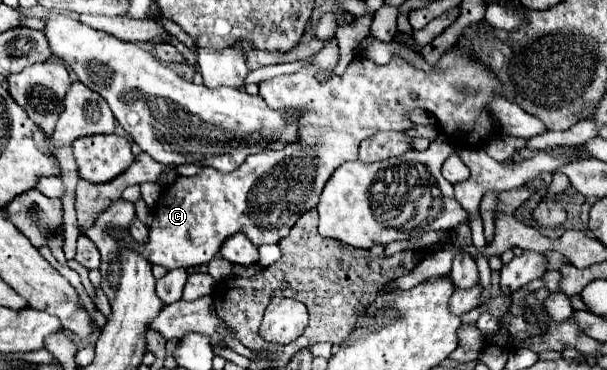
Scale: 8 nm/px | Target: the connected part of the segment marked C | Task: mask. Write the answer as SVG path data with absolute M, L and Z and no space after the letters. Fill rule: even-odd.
M332 41L328 47L324 47L320 53L316 53L312 57L312 65L300 69L294 75L280 75L280 77L262 81L260 95L264 97L264 101L272 109L294 109L294 107L308 109L308 113L300 119L302 121L300 123L300 137L302 139L298 143L286 145L282 151L268 151L266 149L262 153L250 155L232 173L220 173L214 169L200 169L194 177L178 177L168 189L162 191L160 199L152 207L154 219L152 219L152 225L148 227L148 241L144 245L134 241L134 251L138 251L152 265L162 265L166 269L176 269L176 267L190 269L190 267L210 263L218 255L222 243L238 231L248 235L248 239L256 247L260 247L264 243L278 243L280 239L284 239L290 233L290 229L294 227L294 223L298 221L298 217L302 213L316 207L320 193L322 193L326 181L330 179L330 175L342 163L358 159L358 145L362 139L376 135L380 131L408 129L412 125L408 119L408 111L416 109L416 107L432 113L436 117L436 121L440 123L444 135L448 135L456 147L476 145L476 143L482 143L492 137L494 117L492 117L492 111L488 105L498 95L500 83L488 67L484 67L482 63L478 63L470 57L464 57L460 49L452 47L450 51L446 51L432 73L416 69L400 57L394 57L388 65L376 65L370 59L356 57L348 65L348 69L342 77L332 75L328 81L320 83L316 79L316 73L320 69L334 71L334 67L338 65L338 57L340 57L338 45L336 45L336 41ZM464 85L468 85L474 93L472 95L462 93L460 89ZM410 91L418 93L420 97L410 99Z

